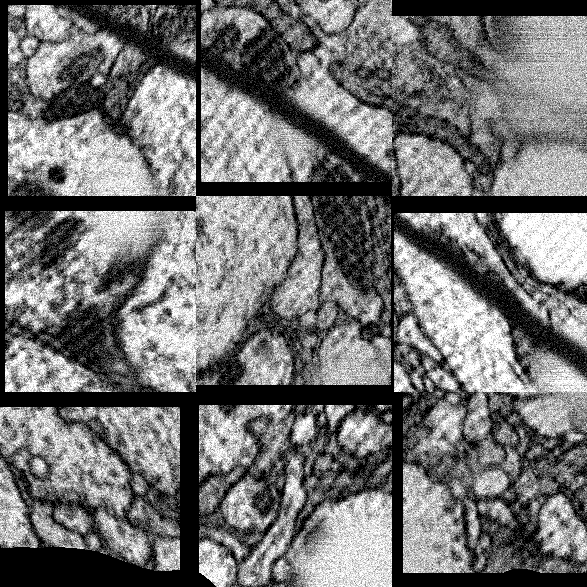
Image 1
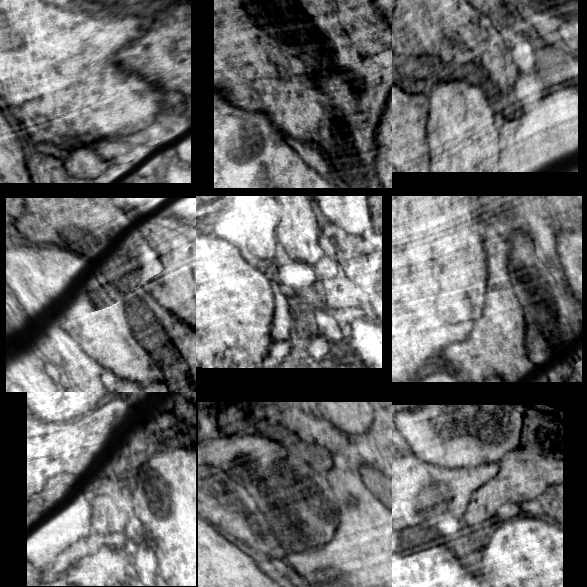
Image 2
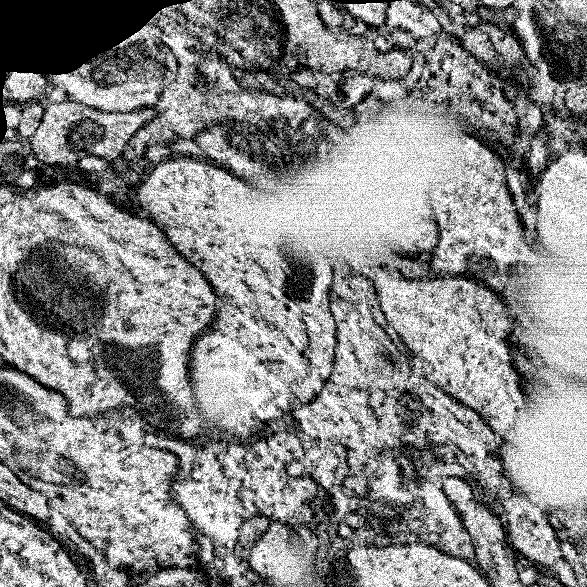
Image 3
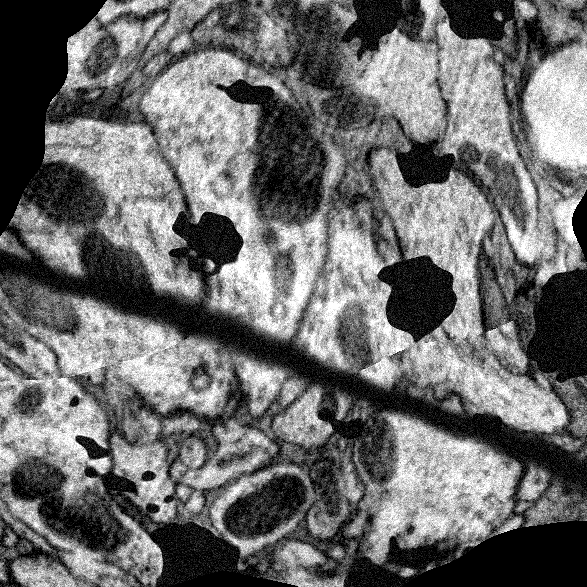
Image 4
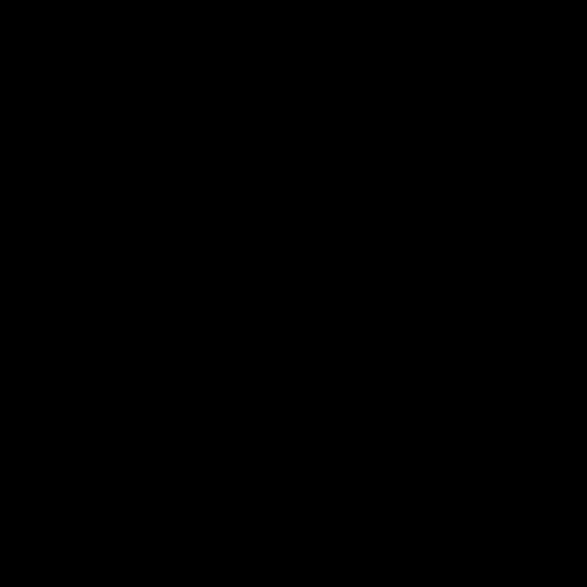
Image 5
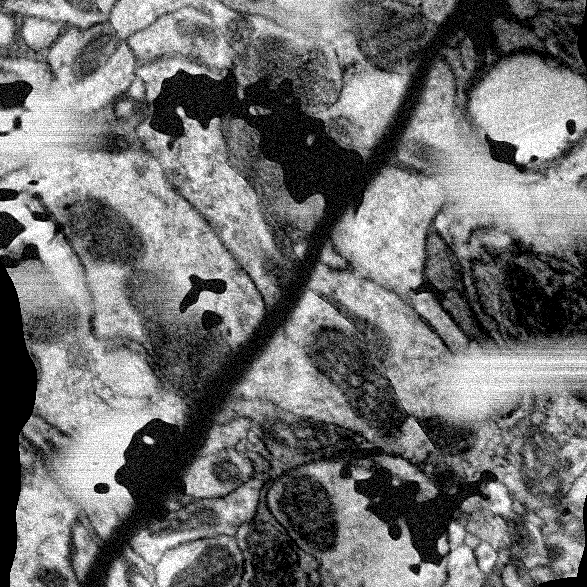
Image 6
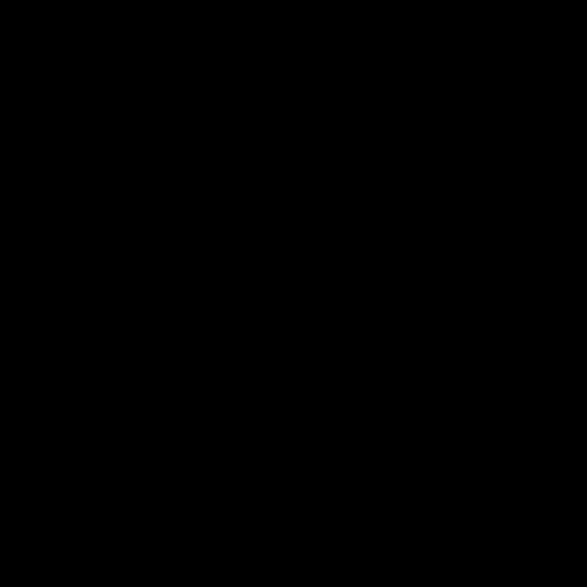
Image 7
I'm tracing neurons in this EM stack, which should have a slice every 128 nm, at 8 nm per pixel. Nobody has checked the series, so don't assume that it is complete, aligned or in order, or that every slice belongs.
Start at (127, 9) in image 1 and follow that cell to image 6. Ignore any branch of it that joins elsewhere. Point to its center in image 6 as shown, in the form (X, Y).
(81, 3)

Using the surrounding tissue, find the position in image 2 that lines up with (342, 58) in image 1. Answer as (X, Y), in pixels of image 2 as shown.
(381, 476)

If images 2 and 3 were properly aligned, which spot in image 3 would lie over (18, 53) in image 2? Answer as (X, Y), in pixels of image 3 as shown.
(83, 485)

